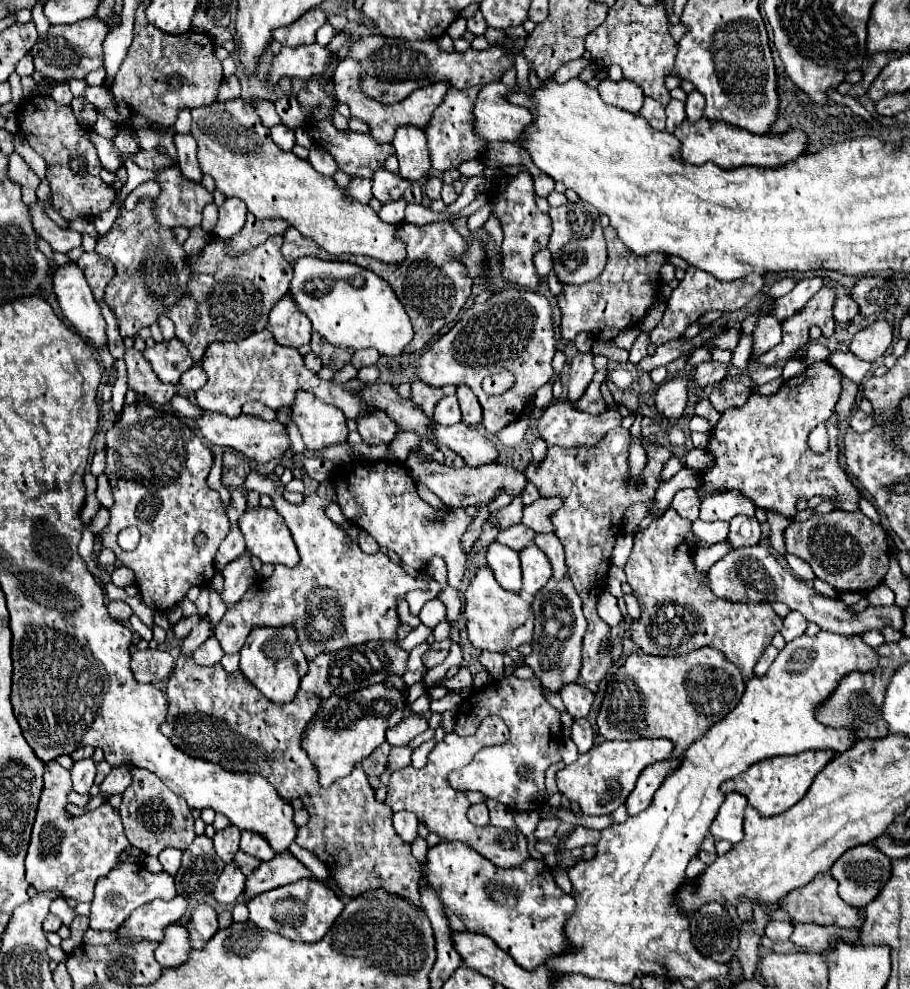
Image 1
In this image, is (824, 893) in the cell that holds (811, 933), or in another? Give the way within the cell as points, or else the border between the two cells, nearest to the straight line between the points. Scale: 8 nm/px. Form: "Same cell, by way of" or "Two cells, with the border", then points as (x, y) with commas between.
Two cells, with the border (794, 925), (813, 923), (818, 924), (819, 926), (836, 926), (837, 928), (851, 929), (860, 932)

